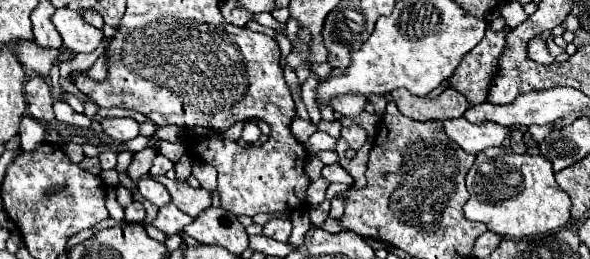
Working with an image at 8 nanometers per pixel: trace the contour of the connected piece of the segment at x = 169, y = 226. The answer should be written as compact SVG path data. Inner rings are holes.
M166 205L166 207L162 207L160 211L158 211L158 215L156 215L156 219L152 221L152 225L156 227L156 229L160 229L160 231L164 231L166 235L172 235L172 233L178 233L178 231L182 231L186 225L190 225L194 219L190 217L190 215L186 215L186 213L182 213L176 205Z

